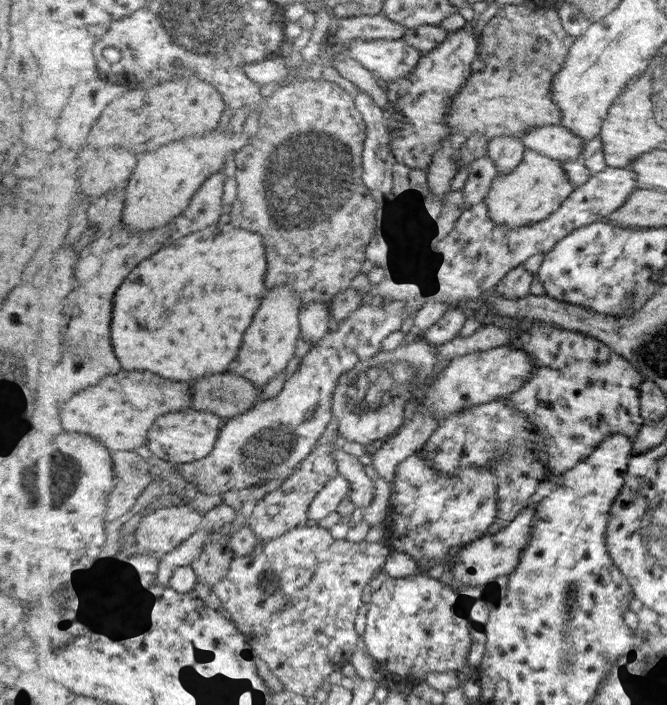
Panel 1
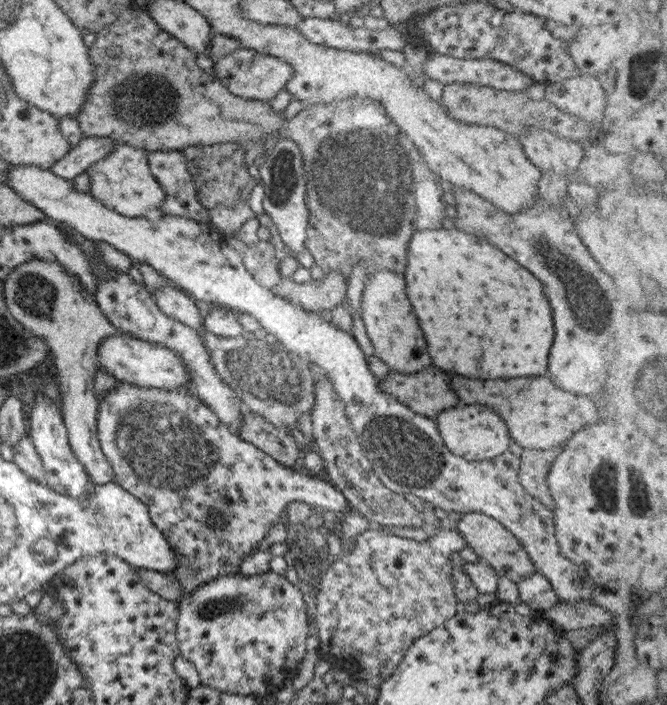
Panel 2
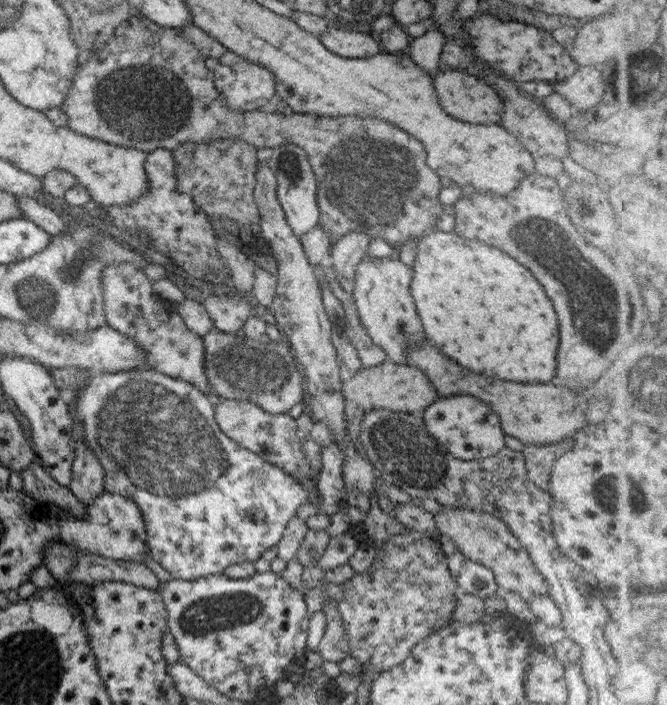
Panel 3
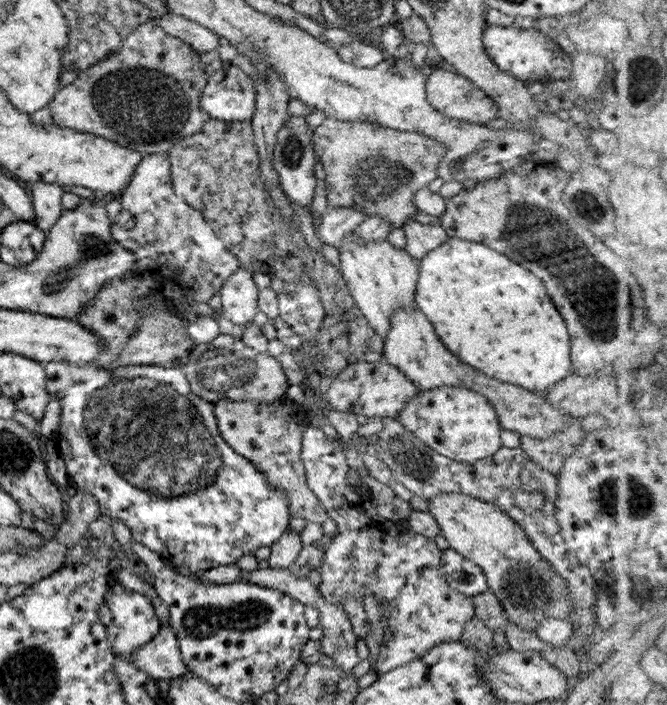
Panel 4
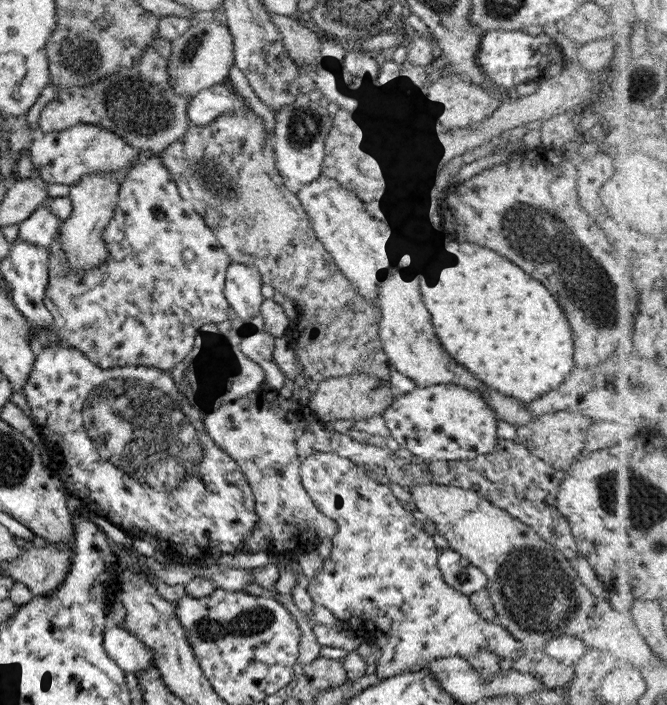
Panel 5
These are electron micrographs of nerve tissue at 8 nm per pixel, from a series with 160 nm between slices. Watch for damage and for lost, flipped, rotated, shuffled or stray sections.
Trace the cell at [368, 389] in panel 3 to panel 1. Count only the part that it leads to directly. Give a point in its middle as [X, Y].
[228, 396]

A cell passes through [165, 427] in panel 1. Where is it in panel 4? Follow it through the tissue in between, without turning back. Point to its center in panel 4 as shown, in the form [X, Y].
[457, 423]

